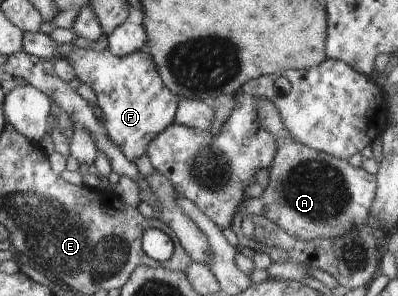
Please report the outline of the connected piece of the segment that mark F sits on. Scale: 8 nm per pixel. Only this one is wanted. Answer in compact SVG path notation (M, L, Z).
M78 47L67 55L66 60L73 66L76 79L95 92L110 141L133 163L146 155L147 145L156 134L174 123L181 97L163 84L145 48L125 56L115 56L108 49L93 51Z

